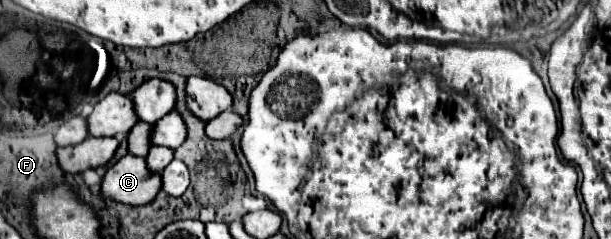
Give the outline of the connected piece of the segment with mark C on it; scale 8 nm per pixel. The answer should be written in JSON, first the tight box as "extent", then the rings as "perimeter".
{"extent":[101,155,161,205],"perimeter":[[[125,155],[101,179],[101,197],[125,205],[145,205],[161,189],[161,175],[149,173],[143,157]]]}

